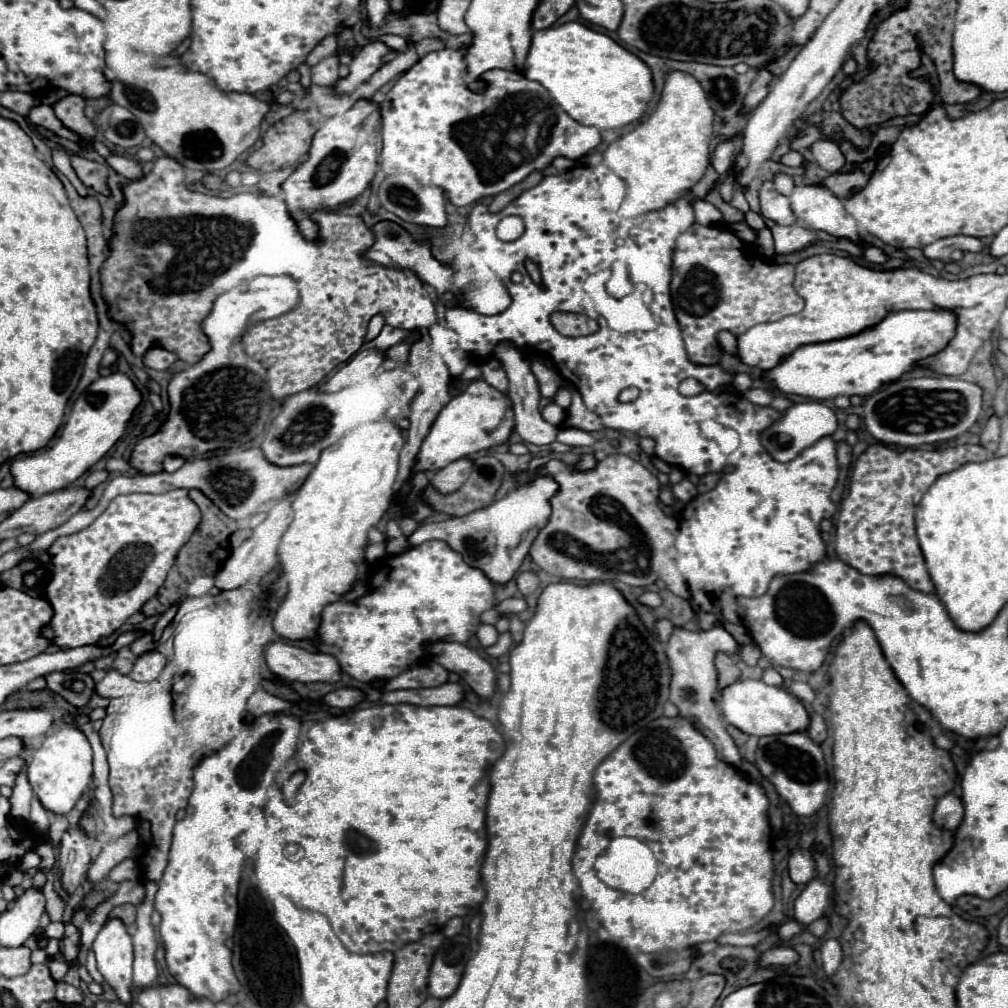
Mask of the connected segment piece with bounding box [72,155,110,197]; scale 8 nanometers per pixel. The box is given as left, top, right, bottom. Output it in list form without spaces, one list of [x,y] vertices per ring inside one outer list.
[[[72,157],[72,167],[78,175],[78,179],[88,187],[88,191],[92,193],[102,193],[102,195],[110,195],[110,189],[108,189],[108,169],[106,165],[102,163],[96,163],[96,161],[88,161],[84,157]]]

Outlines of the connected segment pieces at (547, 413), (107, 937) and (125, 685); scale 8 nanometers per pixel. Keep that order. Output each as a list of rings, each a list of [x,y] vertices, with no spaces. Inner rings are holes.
[[[550,403],[550,405],[544,407],[542,417],[544,417],[548,423],[552,423],[554,427],[560,427],[560,425],[564,423],[564,419],[566,419],[566,411],[564,411],[562,407],[558,407],[556,403]]]
[[[116,917],[108,919],[90,949],[96,955],[98,971],[104,975],[106,983],[116,989],[120,1001],[130,1003],[134,947],[132,937],[126,931],[126,925]]]
[[[108,669],[108,671],[106,671],[106,677],[96,683],[94,691],[96,691],[100,697],[114,699],[114,697],[132,695],[132,693],[134,693],[134,685],[136,685],[136,683],[134,683],[130,677],[122,675],[122,673],[116,671],[116,669]]]

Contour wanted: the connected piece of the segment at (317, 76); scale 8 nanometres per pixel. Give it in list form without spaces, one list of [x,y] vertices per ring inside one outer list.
[[[330,55],[312,67],[312,83],[320,87],[334,87],[334,81],[338,81],[338,57]]]

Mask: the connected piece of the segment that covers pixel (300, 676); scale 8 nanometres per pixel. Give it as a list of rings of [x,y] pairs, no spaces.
[[[276,641],[266,651],[268,669],[288,681],[334,683],[340,679],[340,665],[324,653],[310,653],[302,647]]]

